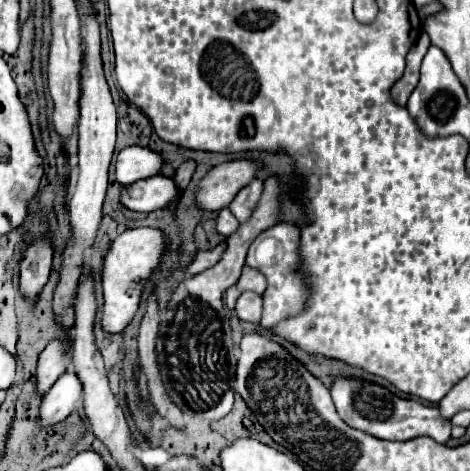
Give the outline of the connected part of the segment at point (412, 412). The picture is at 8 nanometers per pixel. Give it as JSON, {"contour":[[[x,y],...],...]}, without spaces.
{"contour":[[[336,379],[336,383],[330,387],[330,393],[338,409],[338,415],[350,427],[360,429],[368,435],[390,439],[390,441],[408,441],[420,435],[428,435],[438,443],[446,443],[450,439],[452,423],[440,415],[438,407],[424,405],[412,399],[402,399],[378,383],[364,381],[364,379]]]}

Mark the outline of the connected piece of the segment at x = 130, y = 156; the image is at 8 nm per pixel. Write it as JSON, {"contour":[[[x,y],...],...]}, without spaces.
{"contour":[[[126,147],[118,153],[116,181],[130,185],[140,179],[148,179],[160,173],[164,157],[150,147]]]}

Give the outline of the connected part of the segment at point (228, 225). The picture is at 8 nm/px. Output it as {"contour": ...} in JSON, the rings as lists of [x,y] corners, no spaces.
{"contour":[[[224,207],[220,213],[218,213],[218,223],[216,223],[216,229],[222,233],[222,235],[232,235],[236,229],[238,229],[238,221],[236,217],[230,213],[228,207]]]}

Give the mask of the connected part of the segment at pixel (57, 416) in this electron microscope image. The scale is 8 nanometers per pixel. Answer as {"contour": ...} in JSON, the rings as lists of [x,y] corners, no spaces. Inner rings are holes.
{"contour":[[[66,369],[64,375],[50,387],[40,405],[40,423],[50,425],[66,419],[74,405],[80,401],[80,379],[72,369]]]}

